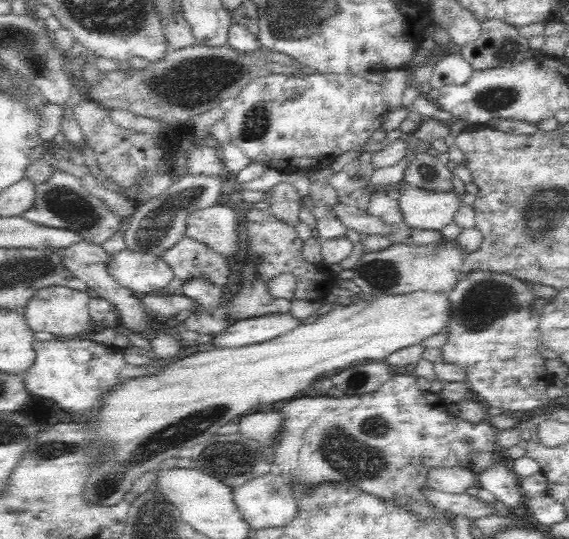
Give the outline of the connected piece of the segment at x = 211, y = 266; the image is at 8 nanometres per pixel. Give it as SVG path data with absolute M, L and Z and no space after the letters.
M187 235L178 238L161 257L179 280L206 276L213 284L221 286L227 282L229 276L226 257Z

